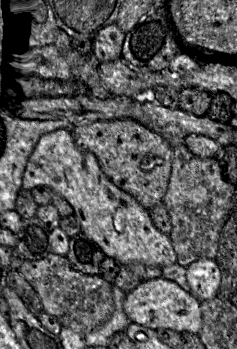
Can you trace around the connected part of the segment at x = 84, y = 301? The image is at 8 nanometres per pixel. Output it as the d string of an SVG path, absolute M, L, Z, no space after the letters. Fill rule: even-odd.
M51 252L42 259L25 260L18 271L37 292L44 312L54 316L62 327L89 333L105 324L115 310L113 284L100 275L87 275L74 270L66 256Z

